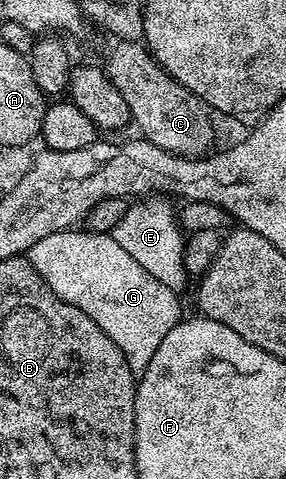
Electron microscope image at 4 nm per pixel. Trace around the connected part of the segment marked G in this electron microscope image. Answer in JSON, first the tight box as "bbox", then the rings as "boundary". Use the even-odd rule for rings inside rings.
{"bbox":[26,229,182,379],"boundary":[[[89,229],[78,230],[54,232],[45,239],[40,239],[28,249],[26,254],[28,261],[38,271],[52,293],[58,295],[68,305],[85,311],[86,315],[94,319],[110,339],[114,339],[115,345],[126,359],[127,366],[130,367],[132,376],[139,379],[150,365],[159,344],[166,339],[167,332],[172,331],[182,319],[179,294],[159,282],[150,271],[131,258],[127,250],[119,246],[111,232],[96,233]]]}

